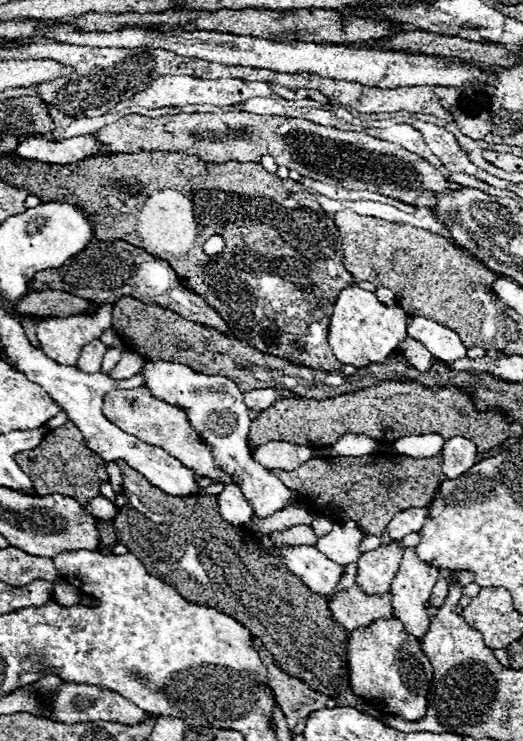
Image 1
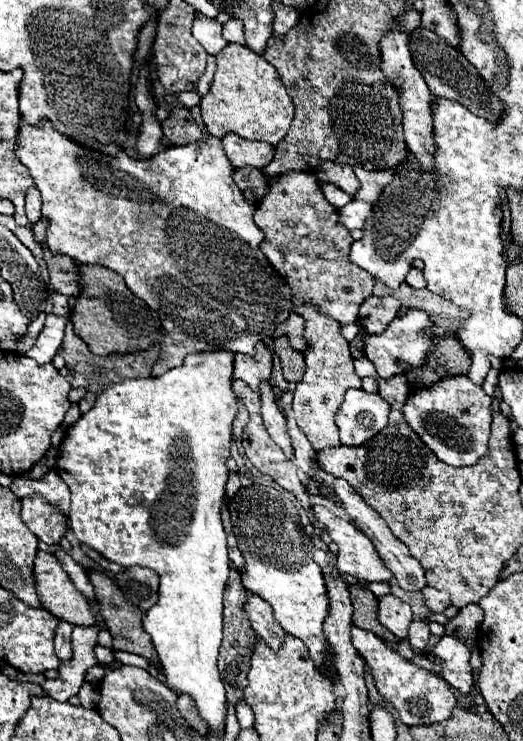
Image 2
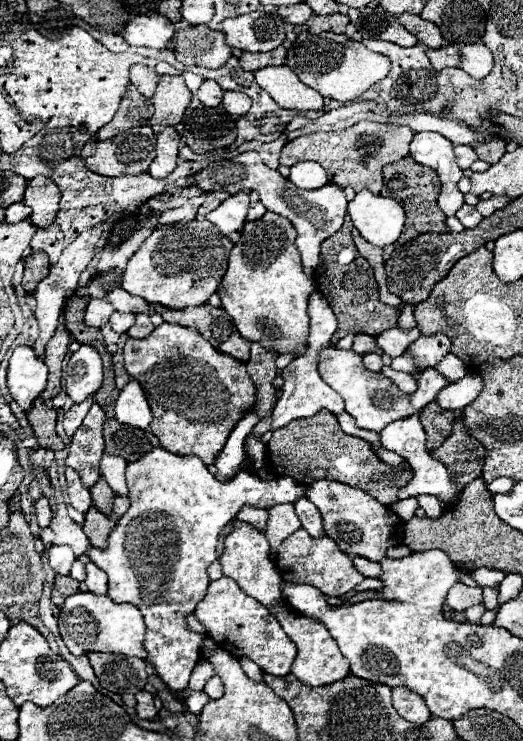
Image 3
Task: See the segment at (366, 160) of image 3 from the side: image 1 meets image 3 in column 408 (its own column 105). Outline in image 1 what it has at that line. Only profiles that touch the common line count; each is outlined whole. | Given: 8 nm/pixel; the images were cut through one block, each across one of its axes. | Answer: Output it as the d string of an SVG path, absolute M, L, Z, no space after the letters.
M218 112L218 114L176 114L176 116L160 116L160 118L146 118L140 114L128 114L122 120L102 128L94 136L100 136L100 142L108 146L108 152L142 152L142 150L158 150L158 152L184 152L192 156L200 156L206 162L250 162L256 156L270 154L278 166L286 166L288 170L296 170L300 176L308 176L314 180L322 180L332 186L342 186L348 190L370 190L380 192L384 196L396 198L404 204L420 206L420 208L434 208L438 198L436 192L446 192L448 178L440 174L430 162L422 156L402 148L394 142L384 142L366 132L340 132L332 126L312 124L310 120L296 120L284 116L256 116L250 112Z

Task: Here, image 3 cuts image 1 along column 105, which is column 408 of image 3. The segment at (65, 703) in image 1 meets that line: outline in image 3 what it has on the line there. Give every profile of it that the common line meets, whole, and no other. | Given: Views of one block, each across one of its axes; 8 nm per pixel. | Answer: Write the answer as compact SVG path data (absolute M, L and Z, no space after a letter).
M396 686L392 690L392 704L394 704L396 712L402 718L406 718L408 722L424 724L432 718L432 714L428 712L428 706L424 704L424 698L404 686Z

